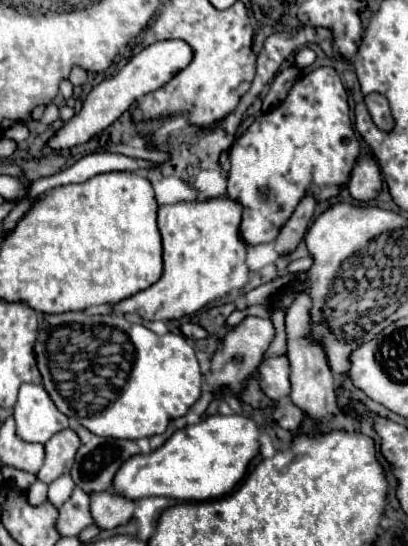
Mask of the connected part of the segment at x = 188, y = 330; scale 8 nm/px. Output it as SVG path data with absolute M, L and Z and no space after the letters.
M192 322L182 324L180 330L182 330L182 334L184 334L186 338L190 338L190 340L204 340L204 338L210 336L210 334L208 334L200 324L192 324Z

